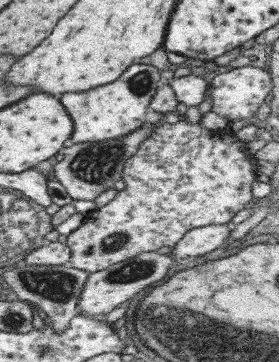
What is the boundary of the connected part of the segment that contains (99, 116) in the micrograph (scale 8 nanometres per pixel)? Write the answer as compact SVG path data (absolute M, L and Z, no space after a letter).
M139 61L129 64L125 71L111 83L91 89L87 93L63 93L61 105L69 113L73 125L71 141L73 143L93 143L93 141L107 141L126 136L135 131L145 122L145 108L148 107L155 90L161 86L160 70Z

